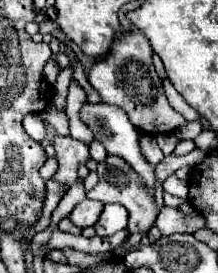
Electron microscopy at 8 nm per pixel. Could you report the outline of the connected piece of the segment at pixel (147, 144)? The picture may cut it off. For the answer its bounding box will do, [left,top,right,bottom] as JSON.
[140,135,164,165]

